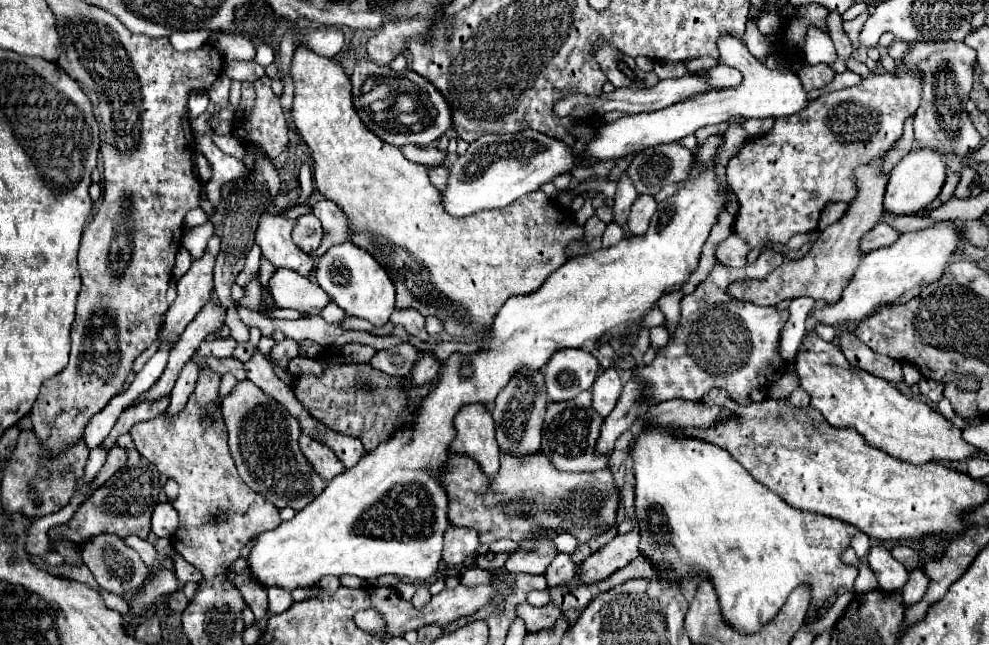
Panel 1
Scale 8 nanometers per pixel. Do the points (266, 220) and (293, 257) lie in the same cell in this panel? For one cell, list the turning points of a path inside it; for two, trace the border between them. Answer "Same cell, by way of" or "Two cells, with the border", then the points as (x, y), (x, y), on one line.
Same cell, by way of (286, 249)

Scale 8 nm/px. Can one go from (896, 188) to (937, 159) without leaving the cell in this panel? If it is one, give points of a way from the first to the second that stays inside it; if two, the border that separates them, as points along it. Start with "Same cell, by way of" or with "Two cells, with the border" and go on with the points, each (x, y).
Same cell, by way of (916, 175)

